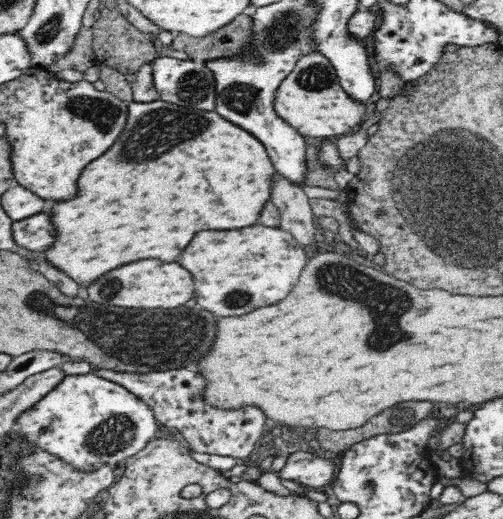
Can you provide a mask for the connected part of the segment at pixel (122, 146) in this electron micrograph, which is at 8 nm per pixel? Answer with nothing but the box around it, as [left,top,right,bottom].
[45,99,277,285]

